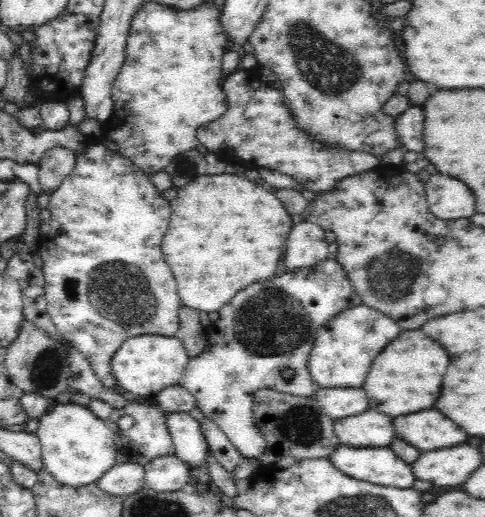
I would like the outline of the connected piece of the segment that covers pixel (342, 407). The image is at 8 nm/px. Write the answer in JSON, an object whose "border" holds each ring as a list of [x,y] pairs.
{"border":[[[319,389],[315,397],[321,403],[323,411],[327,411],[327,415],[334,420],[351,417],[369,409],[363,389]]]}

